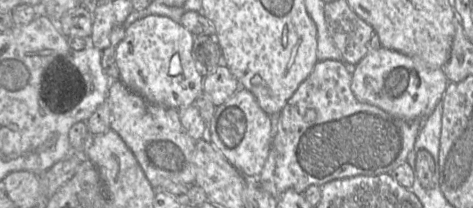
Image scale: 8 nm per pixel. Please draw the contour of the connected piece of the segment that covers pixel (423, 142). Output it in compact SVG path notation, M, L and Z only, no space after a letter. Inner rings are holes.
M439 102L434 111L422 121L414 147L407 156L406 162L413 170L415 169L416 155L418 151L423 149L427 150L433 156L435 164L437 163L440 146L441 122L442 105L441 102Z

